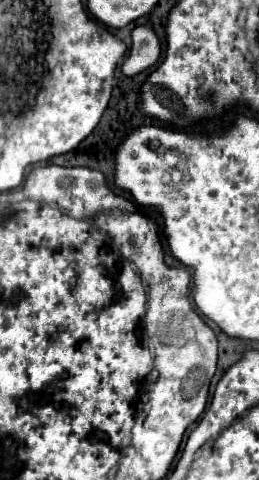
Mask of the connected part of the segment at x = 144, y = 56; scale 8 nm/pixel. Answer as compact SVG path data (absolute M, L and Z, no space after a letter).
M142 25L136 27L132 31L132 45L130 45L130 53L126 55L124 63L122 63L122 73L128 77L138 75L140 71L148 69L150 65L154 65L160 57L160 41L156 37L156 33L152 31L152 27Z

